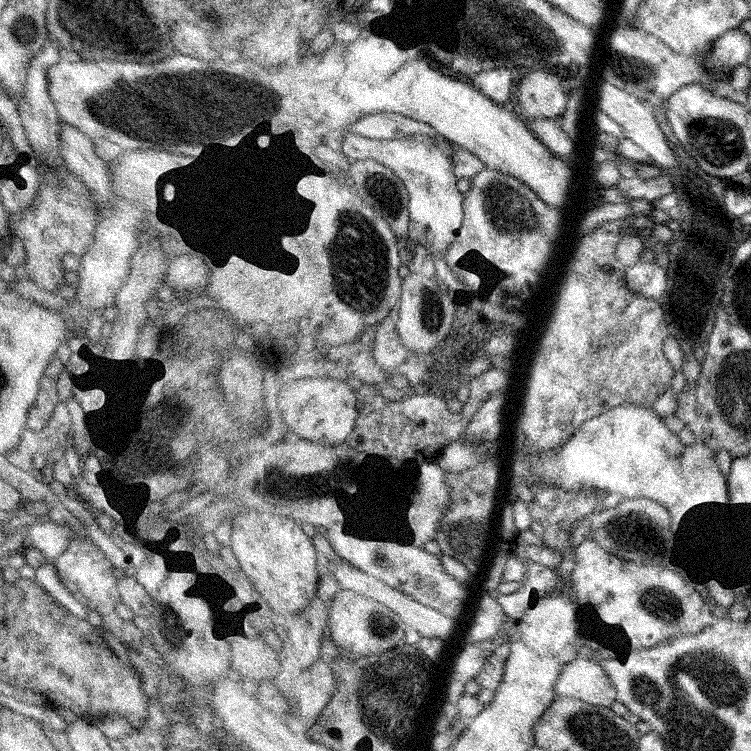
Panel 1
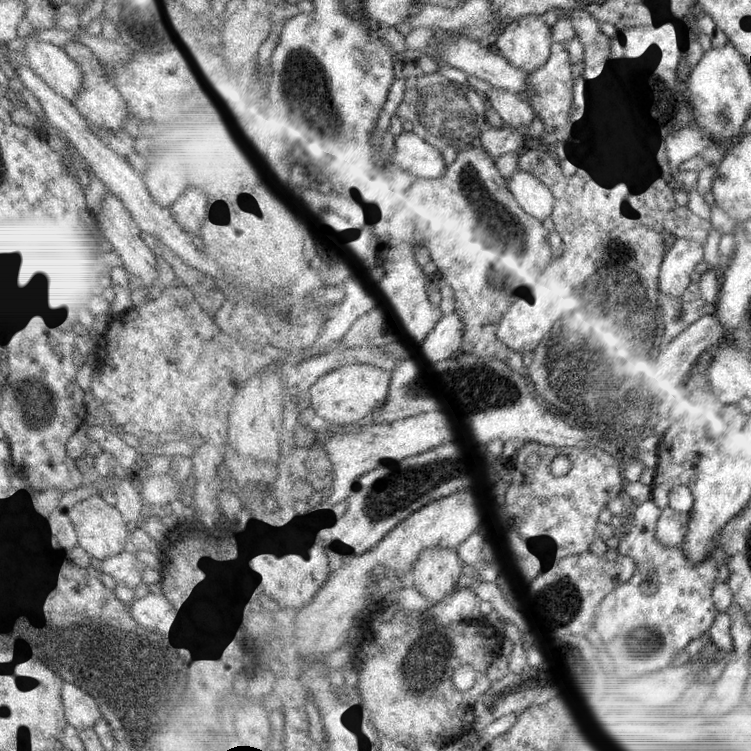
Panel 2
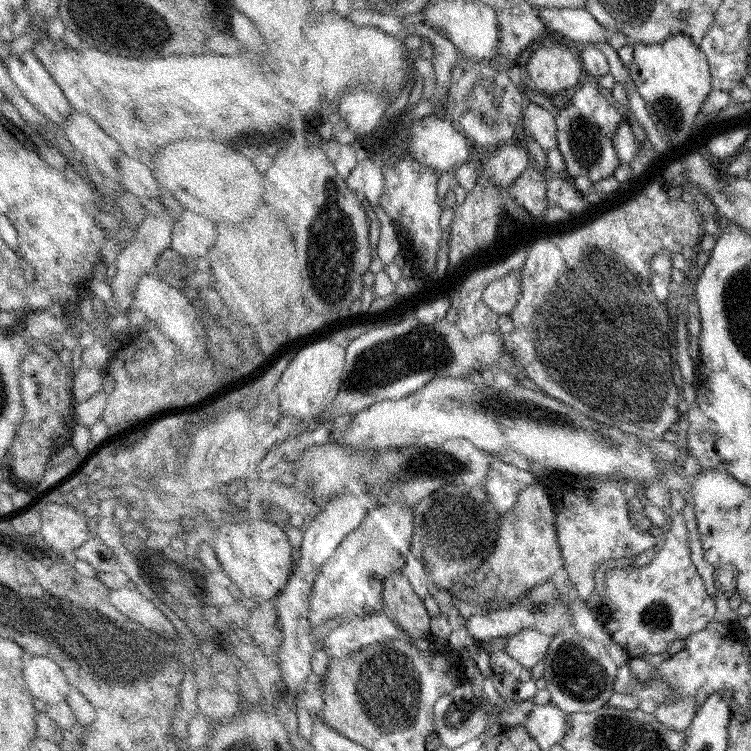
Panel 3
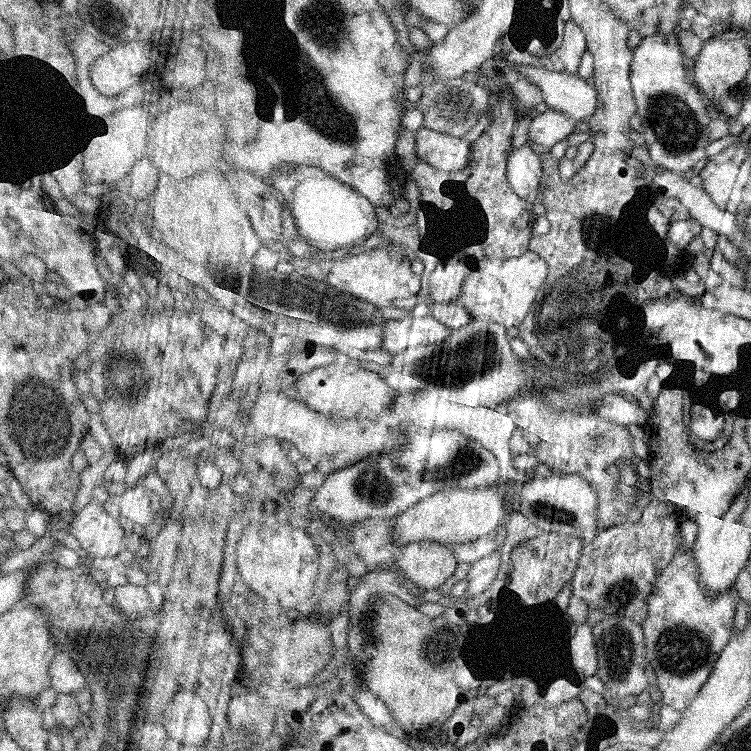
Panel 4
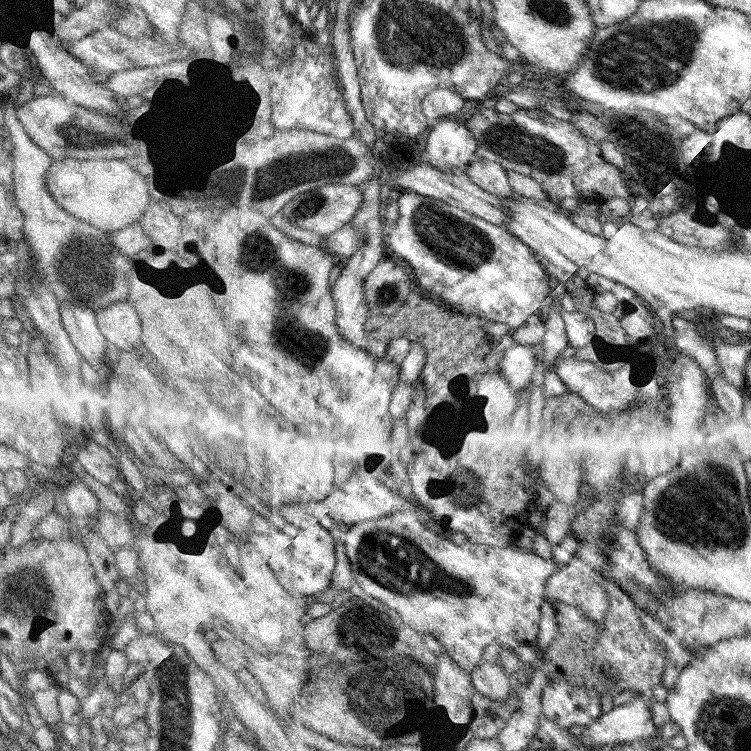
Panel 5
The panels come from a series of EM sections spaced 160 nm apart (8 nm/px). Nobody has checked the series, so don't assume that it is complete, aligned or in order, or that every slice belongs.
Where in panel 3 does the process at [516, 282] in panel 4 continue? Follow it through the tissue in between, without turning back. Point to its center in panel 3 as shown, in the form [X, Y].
[500, 297]

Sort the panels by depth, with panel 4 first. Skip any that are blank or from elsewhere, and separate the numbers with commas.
4, 2, 3, 1, 5

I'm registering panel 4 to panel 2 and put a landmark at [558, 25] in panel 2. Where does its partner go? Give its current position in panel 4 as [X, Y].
[563, 30]

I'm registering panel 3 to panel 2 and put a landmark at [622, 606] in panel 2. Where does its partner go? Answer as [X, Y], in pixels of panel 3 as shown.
[638, 597]

